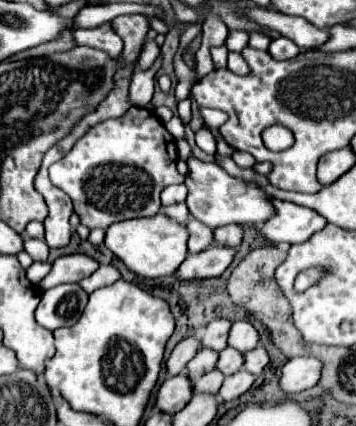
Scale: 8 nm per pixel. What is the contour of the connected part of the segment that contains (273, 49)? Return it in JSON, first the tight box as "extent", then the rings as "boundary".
{"extent":[268,36,300,60],"boundary":[[[280,36],[280,38],[272,40],[268,52],[270,52],[276,60],[288,60],[288,58],[298,56],[298,54],[300,54],[300,48],[298,48],[292,40],[288,40],[286,36]]]}

